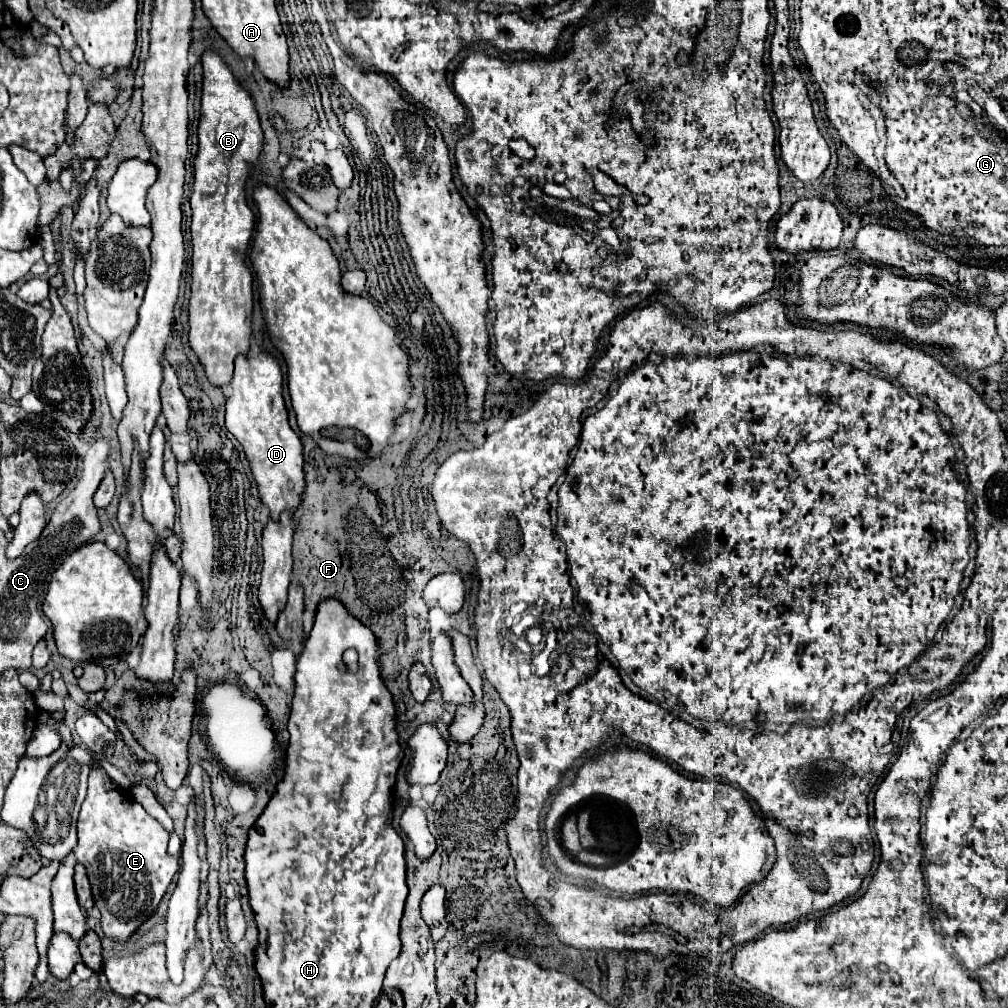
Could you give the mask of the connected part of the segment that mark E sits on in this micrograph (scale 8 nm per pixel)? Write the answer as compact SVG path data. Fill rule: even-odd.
M98 769L90 773L88 779L88 795L82 803L82 811L78 817L78 845L74 847L74 855L78 863L86 867L90 885L92 885L92 897L94 905L102 913L102 931L112 941L126 941L134 931L148 921L154 911L158 909L168 885L172 883L172 877L178 871L178 859L174 859L168 853L168 831L150 817L142 805L136 801L130 801L124 793L108 791L106 789L106 771Z

